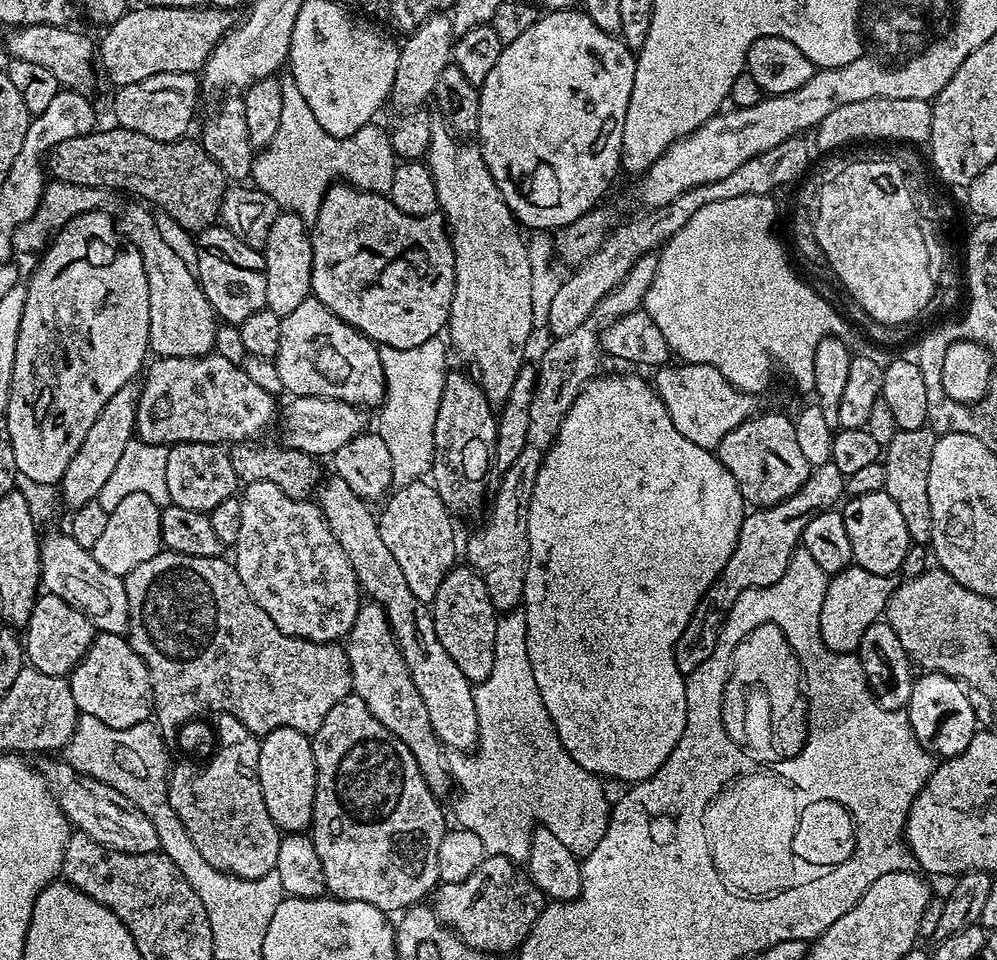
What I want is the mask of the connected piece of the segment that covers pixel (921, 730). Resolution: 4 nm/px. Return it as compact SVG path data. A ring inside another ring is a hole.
M925 671L920 675L915 677L906 709L908 723L912 726L913 734L916 735L921 745L926 746L929 753L937 757L938 755L940 758L961 756L968 749L972 737L978 731L976 712L972 709L971 698L964 693L965 685L941 672Z

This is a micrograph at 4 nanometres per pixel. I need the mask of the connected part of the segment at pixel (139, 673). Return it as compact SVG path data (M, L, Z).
M109 632L93 635L88 652L70 673L70 683L77 709L83 715L106 722L106 726L111 728L143 724L153 715L150 670L124 636L115 636Z

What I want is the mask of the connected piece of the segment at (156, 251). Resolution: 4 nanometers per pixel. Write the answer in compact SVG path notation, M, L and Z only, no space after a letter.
M132 204L124 212L124 228L132 235L135 247L138 249L141 258L144 259L144 269L148 275L148 289L150 290L150 334L148 342L151 351L157 357L166 356L207 356L215 349L215 336L218 327L218 317L206 294L200 288L200 281L196 279L193 269L186 266L186 263L166 246L162 236L158 232L156 217L152 212L148 213L140 204Z

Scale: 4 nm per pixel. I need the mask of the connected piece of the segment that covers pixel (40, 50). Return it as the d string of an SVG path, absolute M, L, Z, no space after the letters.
M26 24L19 27L8 40L9 57L22 62L35 62L58 78L58 82L73 92L91 93L91 88L96 84L94 61L98 56L98 48L88 36L75 32L72 26L58 24Z

